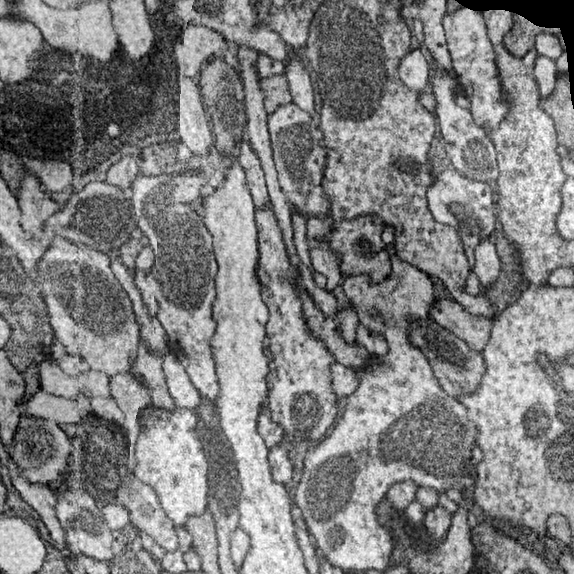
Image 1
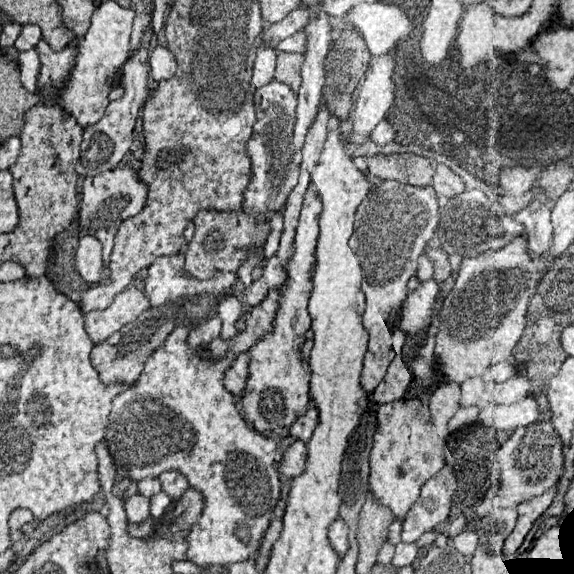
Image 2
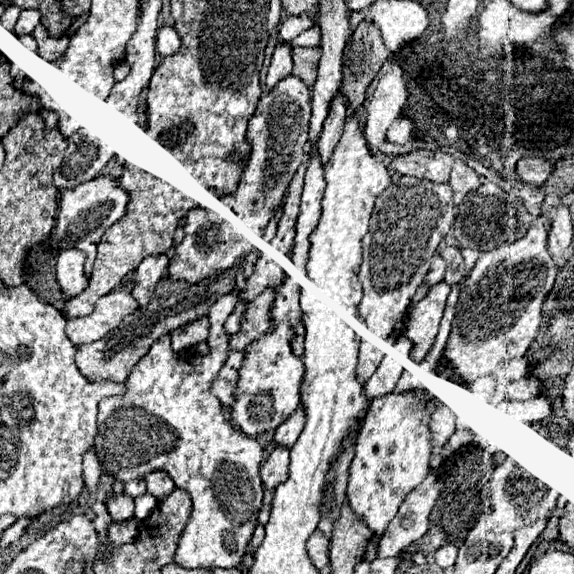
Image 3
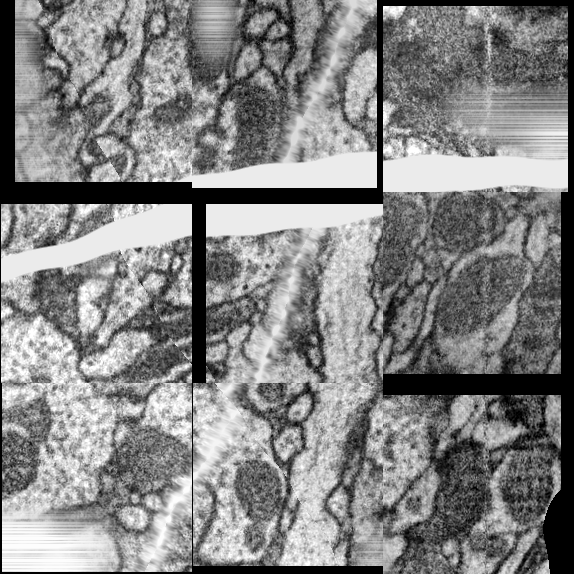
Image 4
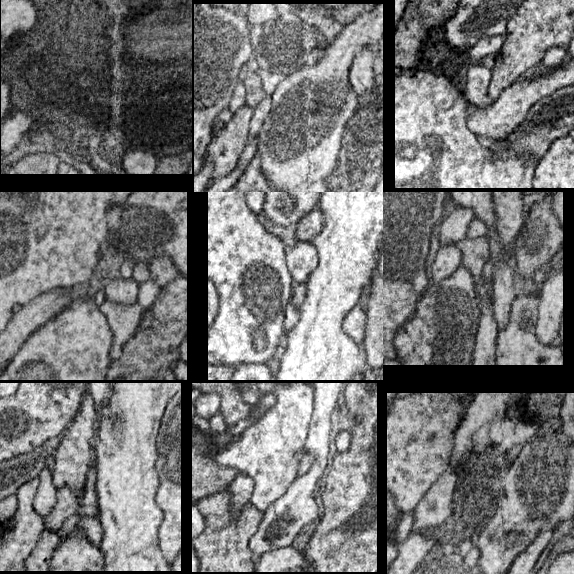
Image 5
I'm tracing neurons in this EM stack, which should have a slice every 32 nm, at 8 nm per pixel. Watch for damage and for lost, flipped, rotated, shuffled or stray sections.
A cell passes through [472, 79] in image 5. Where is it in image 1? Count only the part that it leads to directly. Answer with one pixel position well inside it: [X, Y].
[487, 266]

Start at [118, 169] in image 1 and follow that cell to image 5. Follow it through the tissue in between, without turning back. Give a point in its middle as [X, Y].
[261, 11]

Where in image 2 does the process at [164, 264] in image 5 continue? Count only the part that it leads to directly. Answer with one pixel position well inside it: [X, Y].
[175, 484]

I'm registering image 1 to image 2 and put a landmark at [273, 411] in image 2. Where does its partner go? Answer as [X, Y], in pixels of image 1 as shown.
[302, 418]

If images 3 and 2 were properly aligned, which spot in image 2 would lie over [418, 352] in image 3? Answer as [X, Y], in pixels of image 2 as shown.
[411, 346]

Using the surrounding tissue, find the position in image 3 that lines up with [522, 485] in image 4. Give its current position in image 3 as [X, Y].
[523, 484]

